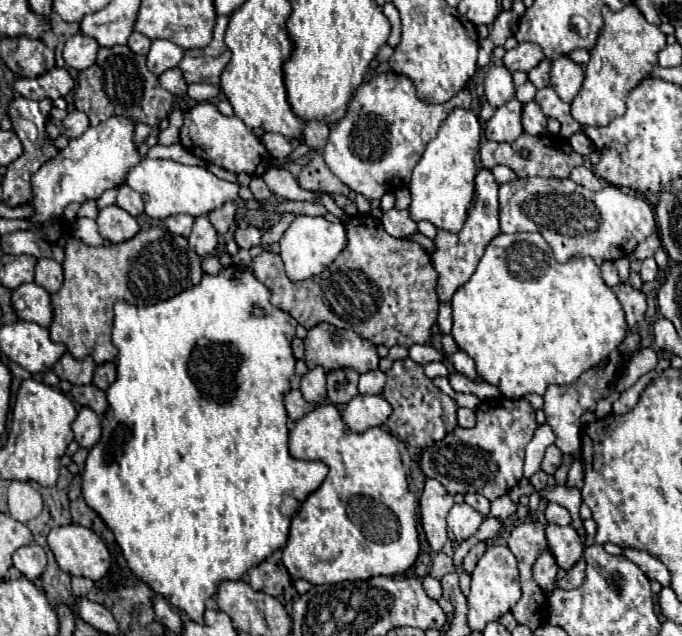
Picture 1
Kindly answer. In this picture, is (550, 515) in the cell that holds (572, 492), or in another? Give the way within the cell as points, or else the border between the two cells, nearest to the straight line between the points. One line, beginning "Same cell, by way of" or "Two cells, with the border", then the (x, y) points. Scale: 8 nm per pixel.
Two cells, with the border (547, 502), (555, 502), (559, 505), (562, 505), (563, 507), (566, 507), (569, 510), (569, 513), (571, 514), (572, 525)

